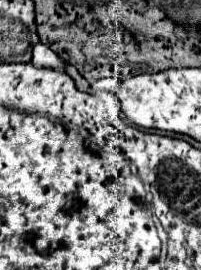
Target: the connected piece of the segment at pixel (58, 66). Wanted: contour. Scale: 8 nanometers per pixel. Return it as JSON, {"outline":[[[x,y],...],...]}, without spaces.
{"outline":[[[37,44],[37,46],[33,46],[33,66],[37,66],[37,68],[53,68],[53,70],[63,70],[65,72],[67,62],[61,60],[45,44]]]}

